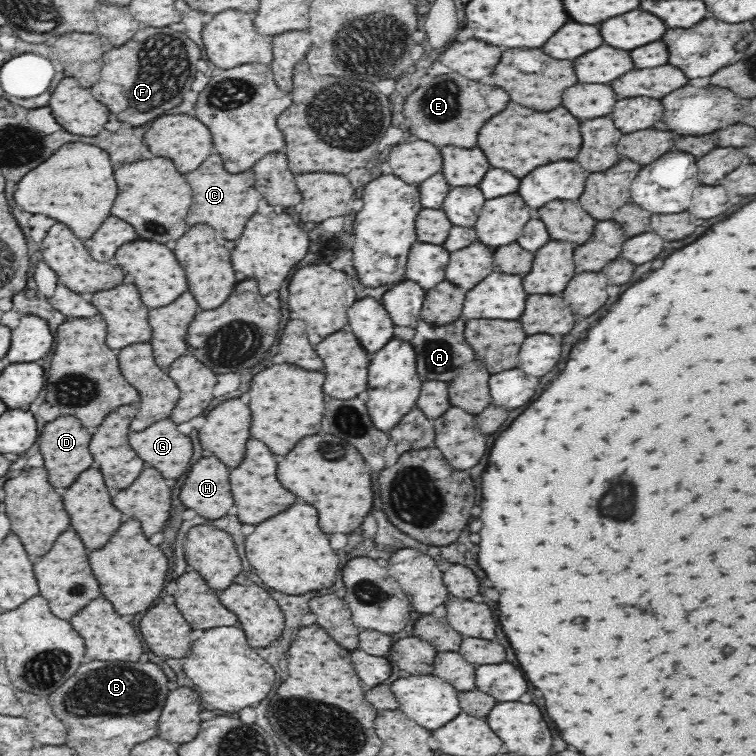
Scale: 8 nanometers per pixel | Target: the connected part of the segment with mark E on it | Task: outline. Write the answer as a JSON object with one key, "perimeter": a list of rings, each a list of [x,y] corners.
{"perimeter":[[[408,68],[404,80],[402,77],[396,80],[398,92],[410,94],[404,104],[404,114],[412,122],[412,132],[426,142],[432,142],[436,146],[460,146],[460,148],[474,148],[478,140],[478,130],[482,124],[498,114],[506,104],[510,102],[508,94],[498,86],[486,86],[474,80],[468,80],[456,72],[449,72],[432,78],[428,84],[424,80],[430,80],[426,74],[426,68]]]}

